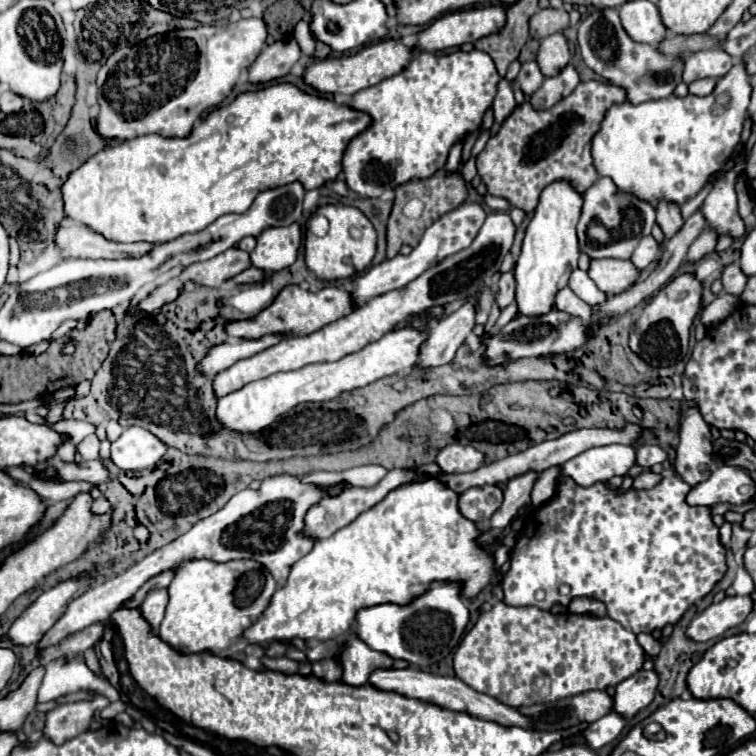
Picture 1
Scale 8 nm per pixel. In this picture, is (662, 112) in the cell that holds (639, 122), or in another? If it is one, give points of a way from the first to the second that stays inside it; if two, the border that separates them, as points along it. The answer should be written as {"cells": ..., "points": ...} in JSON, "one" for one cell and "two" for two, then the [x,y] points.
{"cells":"one","points":[[651,115]]}

